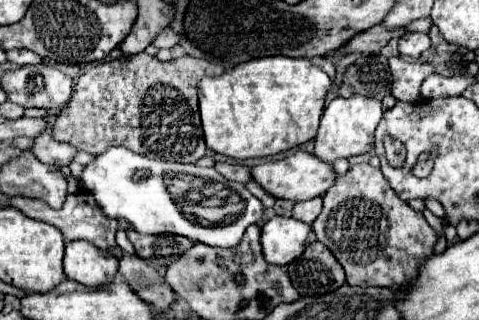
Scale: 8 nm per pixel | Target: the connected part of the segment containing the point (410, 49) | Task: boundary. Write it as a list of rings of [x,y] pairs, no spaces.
[[[405,33],[399,39],[399,53],[413,59],[419,59],[419,55],[429,47],[431,47],[431,39],[427,33]]]

